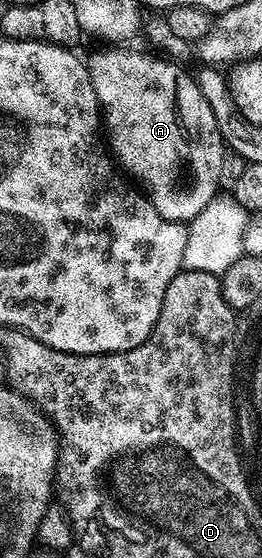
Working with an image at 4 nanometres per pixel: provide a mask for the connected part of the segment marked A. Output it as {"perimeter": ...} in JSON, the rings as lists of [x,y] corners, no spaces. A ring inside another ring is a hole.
{"perimeter":[[[125,48],[120,50],[123,51],[97,54],[89,60],[93,88],[97,88],[97,100],[105,123],[105,134],[109,139],[110,153],[136,183],[144,182],[147,185],[147,197],[153,208],[165,216],[165,220],[189,224],[197,212],[201,212],[201,208],[205,208],[220,193],[219,181],[223,178],[223,165],[229,157],[228,146],[218,131],[209,101],[201,94],[194,77],[182,70],[182,65],[154,53],[142,54],[139,50]]]}

